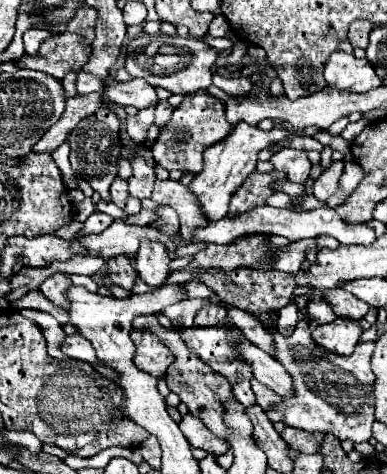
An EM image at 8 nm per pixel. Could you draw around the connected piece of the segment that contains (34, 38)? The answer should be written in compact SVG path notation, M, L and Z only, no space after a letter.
M28 29L28 31L24 33L24 51L26 51L28 55L32 55L32 51L38 49L40 43L42 43L48 35L52 35L52 33L42 31L42 29Z

